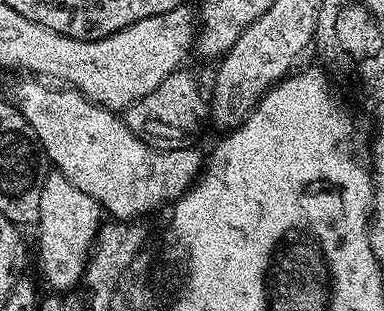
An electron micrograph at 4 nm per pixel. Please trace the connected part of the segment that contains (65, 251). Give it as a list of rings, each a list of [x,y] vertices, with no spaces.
[[[58,171],[49,172],[44,178],[40,200],[40,269],[56,291],[72,291],[81,284],[88,258],[94,248],[102,224],[100,204],[86,191],[78,191],[70,179]]]

